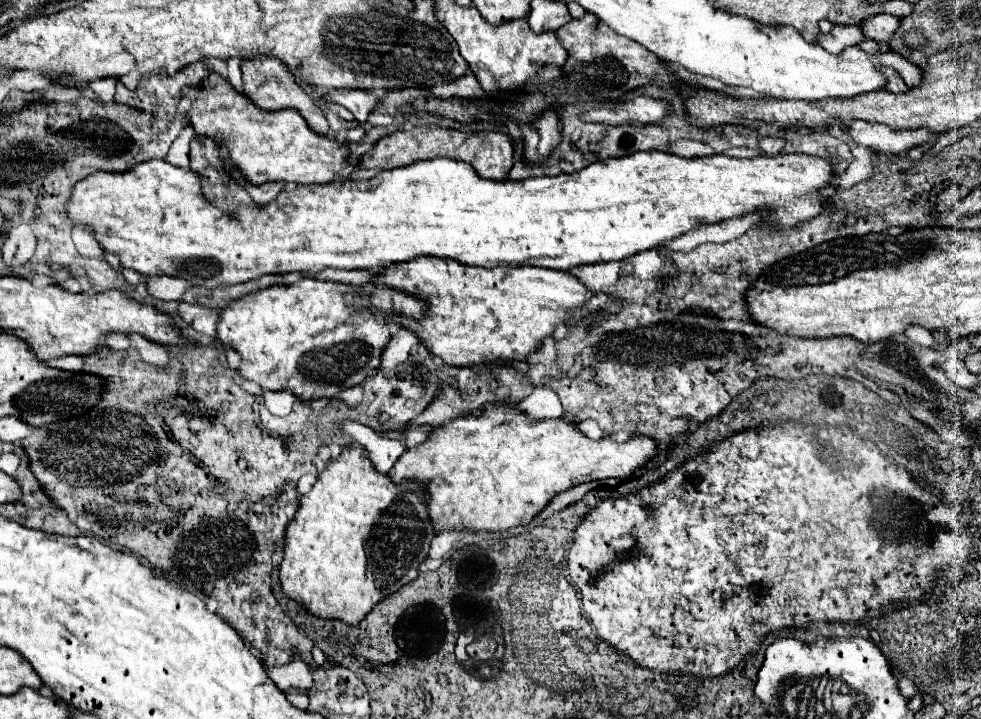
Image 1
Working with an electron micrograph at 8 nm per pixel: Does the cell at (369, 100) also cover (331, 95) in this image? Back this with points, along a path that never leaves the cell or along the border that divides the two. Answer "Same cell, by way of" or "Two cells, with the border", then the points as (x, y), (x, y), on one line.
Same cell, by way of (350, 98)

